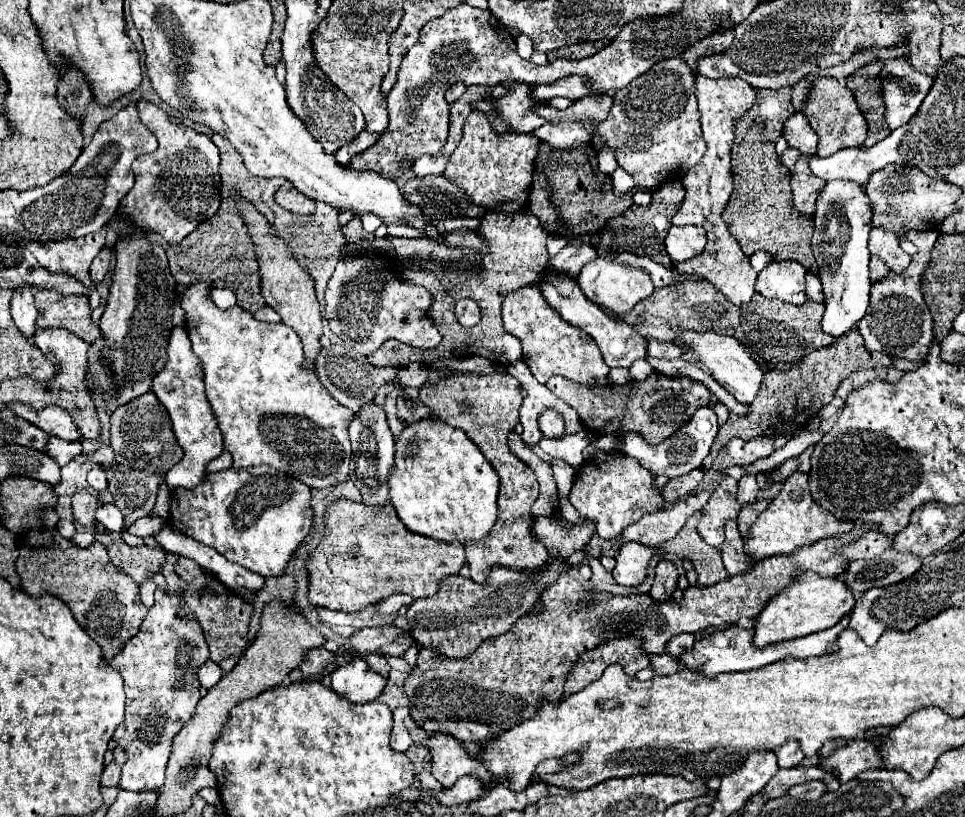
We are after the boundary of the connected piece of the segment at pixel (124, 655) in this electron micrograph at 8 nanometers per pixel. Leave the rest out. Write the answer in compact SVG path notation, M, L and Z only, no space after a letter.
M166 589L156 591L156 603L144 617L140 631L134 639L130 639L124 649L110 661L110 667L120 671L124 677L124 689L126 689L126 719L122 725L114 731L114 741L118 747L126 751L126 763L121 770L119 786L127 791L160 793L164 785L164 771L166 771L166 759L170 757L170 745L172 737L192 719L194 709L200 701L200 683L198 683L198 669L208 661L208 645L204 639L204 633L200 629L200 623L196 623L194 617L178 615L180 609L180 593L170 595Z

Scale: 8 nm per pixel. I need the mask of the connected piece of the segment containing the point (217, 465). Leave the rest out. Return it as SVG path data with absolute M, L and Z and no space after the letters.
M223 450L222 454L216 459L212 460L206 468L207 474L220 471L222 469L228 469L232 465L232 456L227 450Z

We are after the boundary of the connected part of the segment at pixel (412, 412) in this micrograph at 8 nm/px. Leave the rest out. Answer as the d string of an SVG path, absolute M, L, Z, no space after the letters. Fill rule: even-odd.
M404 389L404 393L398 397L398 417L406 423L412 421L420 421L430 417L432 409L428 409L426 405L420 405L418 399L418 389Z

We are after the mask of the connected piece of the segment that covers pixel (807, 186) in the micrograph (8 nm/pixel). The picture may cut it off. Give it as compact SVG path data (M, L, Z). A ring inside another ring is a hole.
M802 153L802 155L800 155L800 161L796 161L796 165L794 165L792 173L790 173L790 187L792 187L792 193L794 193L794 205L796 205L796 209L798 209L806 219L812 221L812 213L816 211L816 197L820 197L820 189L824 189L826 181L820 179L820 177L816 177L814 173L810 173L810 169L808 169L808 157L812 157L812 155Z

